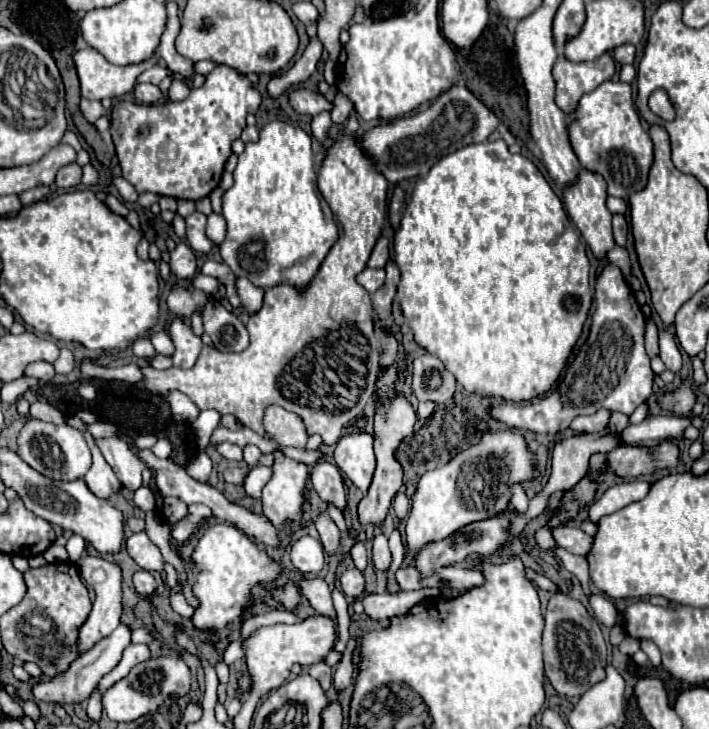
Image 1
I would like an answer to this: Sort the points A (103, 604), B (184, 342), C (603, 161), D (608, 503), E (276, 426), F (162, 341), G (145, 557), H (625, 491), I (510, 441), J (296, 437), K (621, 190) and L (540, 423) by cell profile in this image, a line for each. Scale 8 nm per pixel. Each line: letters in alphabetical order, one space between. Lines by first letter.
A
B
C K
D H
E J
F
G
I
L

